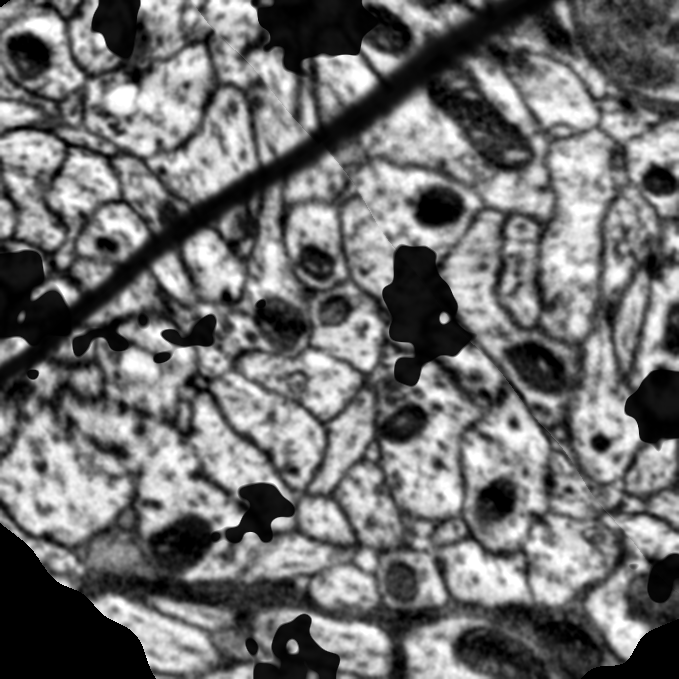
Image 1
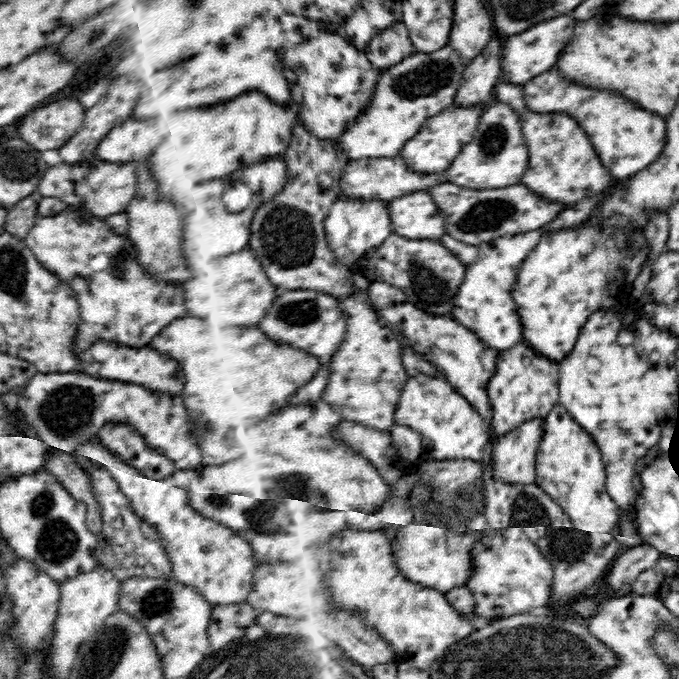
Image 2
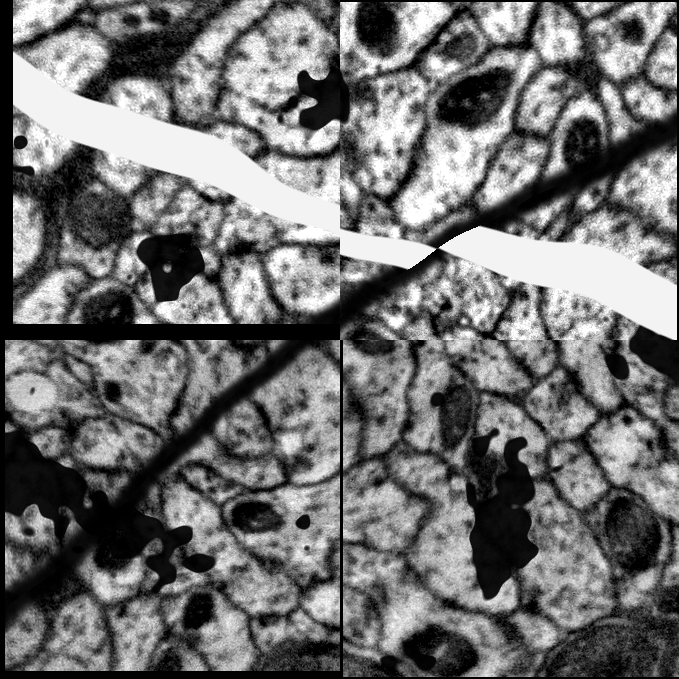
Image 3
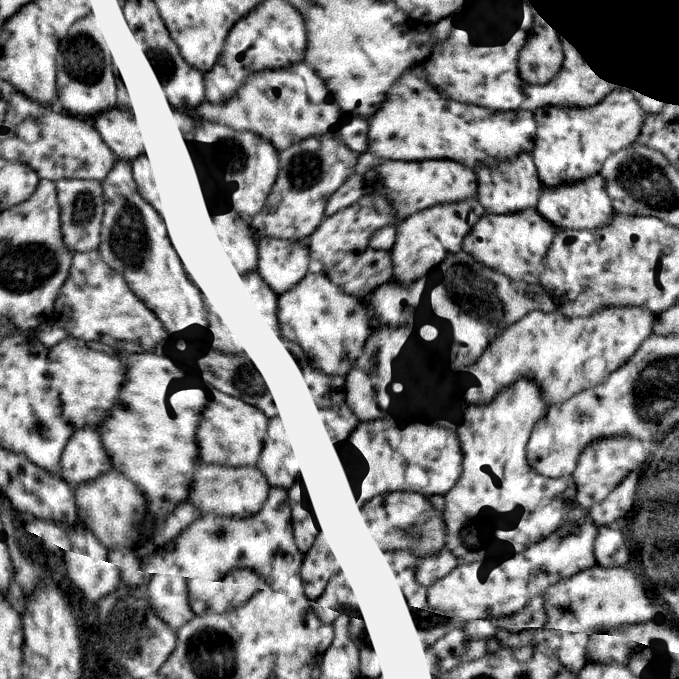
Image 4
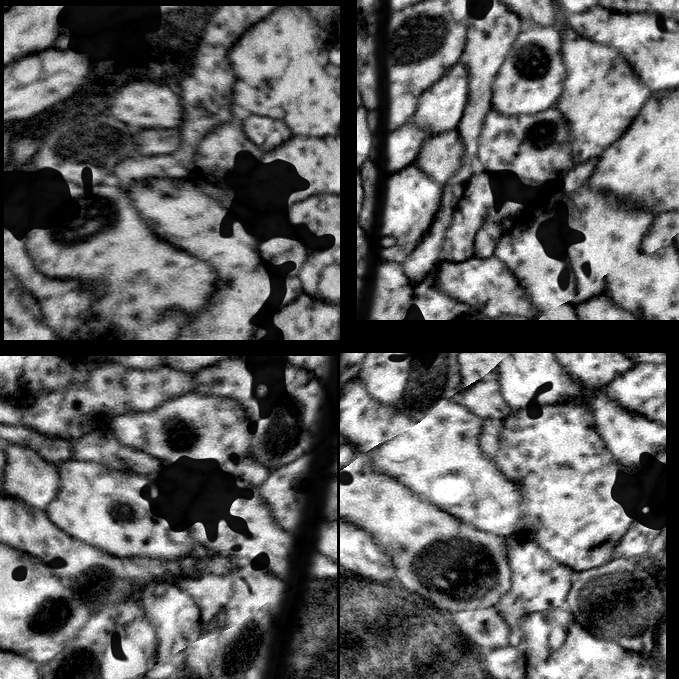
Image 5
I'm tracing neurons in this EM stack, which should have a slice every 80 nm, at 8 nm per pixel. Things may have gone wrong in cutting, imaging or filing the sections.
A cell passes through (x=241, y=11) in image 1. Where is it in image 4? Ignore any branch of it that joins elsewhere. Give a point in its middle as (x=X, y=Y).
(x=505, y=185)

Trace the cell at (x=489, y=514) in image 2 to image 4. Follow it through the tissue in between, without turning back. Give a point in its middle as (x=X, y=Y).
(x=640, y=180)

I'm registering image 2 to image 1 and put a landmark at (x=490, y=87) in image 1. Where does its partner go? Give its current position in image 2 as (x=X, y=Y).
(x=321, y=526)

